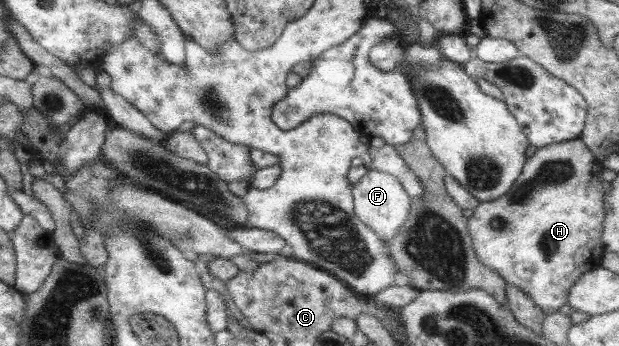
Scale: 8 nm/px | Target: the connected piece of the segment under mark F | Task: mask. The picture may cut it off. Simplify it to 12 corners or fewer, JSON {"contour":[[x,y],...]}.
{"contour":[[379,170],[352,186],[354,212],[379,240],[397,236],[412,198]]}

